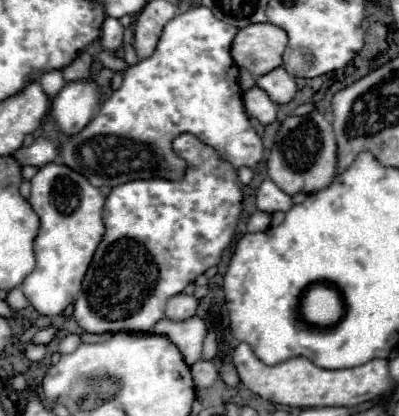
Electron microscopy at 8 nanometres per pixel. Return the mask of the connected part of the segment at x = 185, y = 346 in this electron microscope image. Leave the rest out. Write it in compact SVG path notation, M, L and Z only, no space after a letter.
M192 316L182 322L158 320L150 328L150 334L166 334L166 338L170 338L174 346L178 346L182 358L186 358L186 364L194 364L202 358L202 342L206 332L208 328L198 316Z

